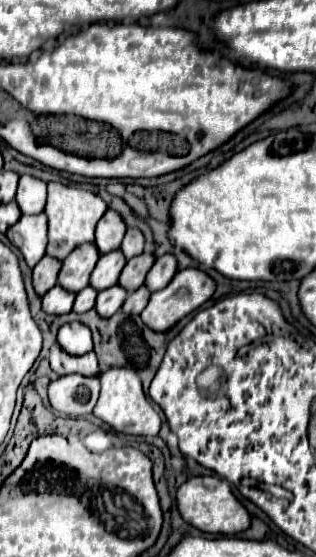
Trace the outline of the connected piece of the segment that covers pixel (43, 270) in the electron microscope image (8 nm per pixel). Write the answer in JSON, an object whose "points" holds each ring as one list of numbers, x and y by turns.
{"points":[[44,256,38,262,38,266,34,266,32,282,34,282,34,290,38,292,38,296,44,296,52,286,56,286,60,268,62,268,62,262,52,256]]}

